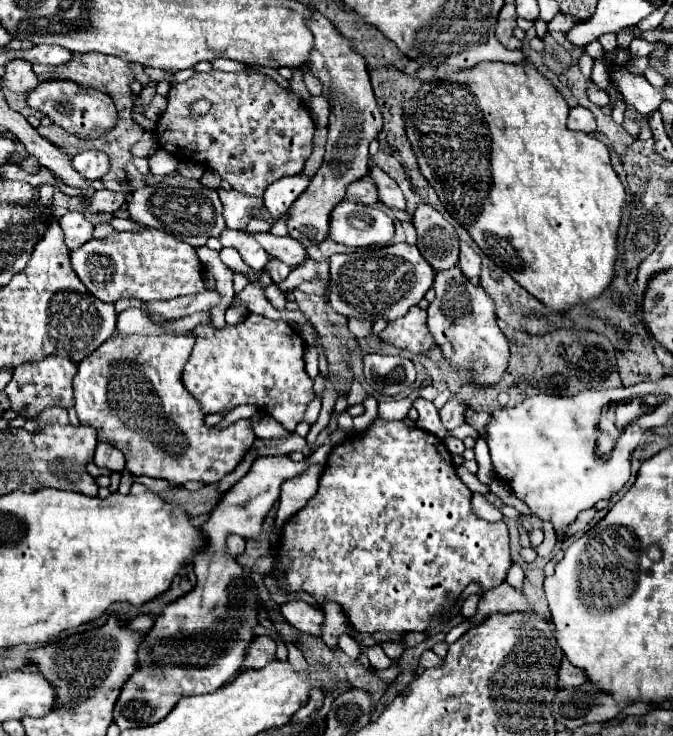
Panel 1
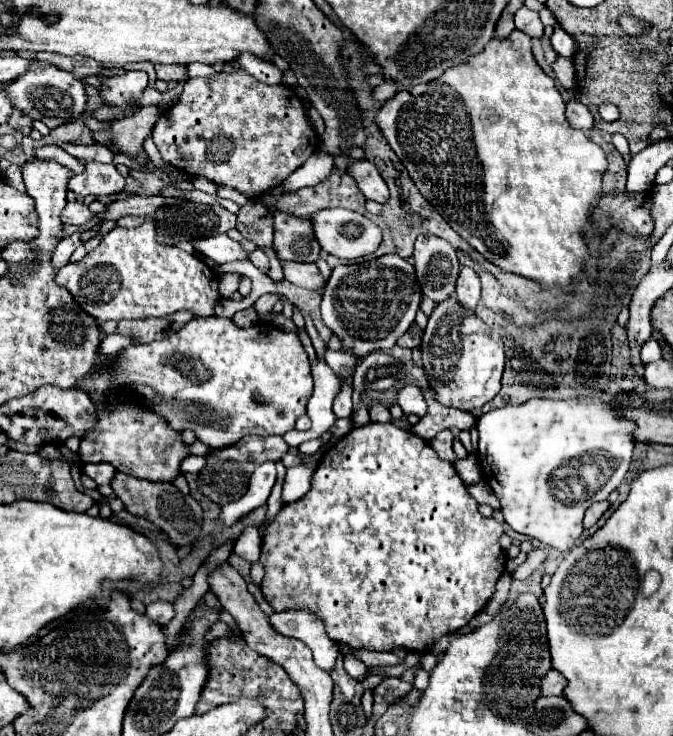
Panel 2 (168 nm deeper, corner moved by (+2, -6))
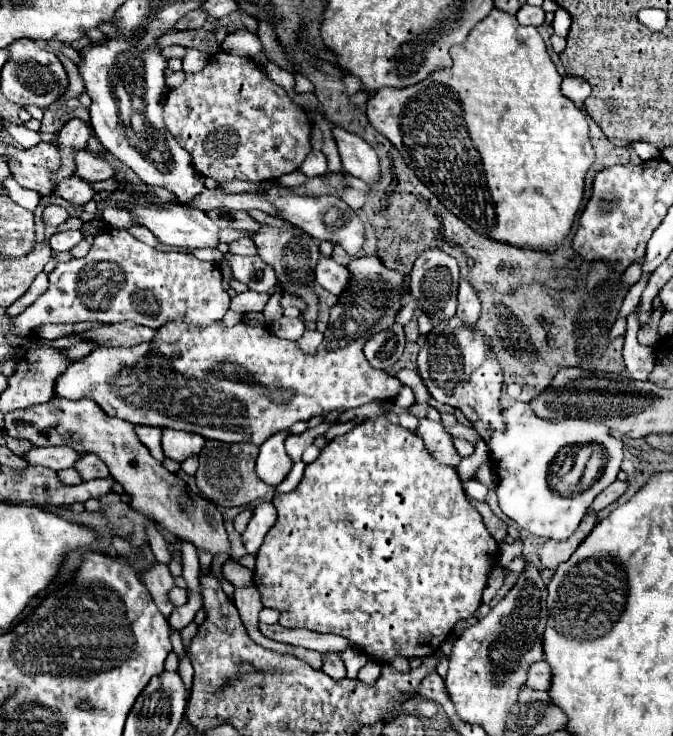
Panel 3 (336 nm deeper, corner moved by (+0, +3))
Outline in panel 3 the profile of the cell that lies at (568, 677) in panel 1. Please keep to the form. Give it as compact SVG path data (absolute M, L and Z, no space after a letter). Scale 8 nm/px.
M546 660L530 666L526 686L534 688L534 690L548 690L552 686L552 668L548 666Z

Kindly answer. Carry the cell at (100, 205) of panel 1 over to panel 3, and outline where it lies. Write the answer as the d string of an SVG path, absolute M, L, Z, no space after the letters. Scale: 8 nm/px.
M50 204L50 206L44 208L44 222L46 222L46 226L60 226L68 218L70 218L68 210L62 208L60 204Z

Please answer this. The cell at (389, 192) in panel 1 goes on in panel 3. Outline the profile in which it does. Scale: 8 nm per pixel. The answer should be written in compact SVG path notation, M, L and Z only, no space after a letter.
M342 128L332 130L342 158L342 166L348 174L364 180L368 186L380 182L380 162L376 152L356 134L350 134Z

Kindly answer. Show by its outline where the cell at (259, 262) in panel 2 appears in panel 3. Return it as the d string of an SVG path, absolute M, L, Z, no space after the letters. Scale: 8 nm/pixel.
M240 238L240 240L234 240L230 244L230 252L232 254L244 254L244 256L256 256L258 246L252 242L252 238Z

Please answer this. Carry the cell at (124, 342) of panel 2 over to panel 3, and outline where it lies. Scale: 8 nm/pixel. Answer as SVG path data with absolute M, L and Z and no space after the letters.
M82 340L82 342L78 342L78 344L74 344L74 346L68 348L68 358L72 358L74 362L76 362L76 360L82 360L82 358L84 358L86 354L90 354L94 348L98 348L96 342L92 342L92 340Z

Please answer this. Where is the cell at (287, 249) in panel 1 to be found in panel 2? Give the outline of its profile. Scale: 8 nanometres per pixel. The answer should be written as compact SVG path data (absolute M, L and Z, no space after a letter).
M282 263L282 269L284 269L284 277L294 285L300 285L312 291L318 291L324 287L322 273L314 263Z

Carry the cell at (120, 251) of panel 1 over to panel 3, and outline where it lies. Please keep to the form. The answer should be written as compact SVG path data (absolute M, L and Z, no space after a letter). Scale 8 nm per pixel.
M108 228L98 234L92 242L90 252L84 258L74 258L66 264L58 264L50 274L48 290L22 314L16 316L16 334L26 334L34 326L50 324L50 322L100 322L114 324L132 320L142 326L160 328L166 322L188 322L202 324L222 320L226 310L230 308L230 296L222 288L222 274L212 262L198 260L194 254L182 252L160 252L156 248L146 246L138 238L134 238L126 228Z

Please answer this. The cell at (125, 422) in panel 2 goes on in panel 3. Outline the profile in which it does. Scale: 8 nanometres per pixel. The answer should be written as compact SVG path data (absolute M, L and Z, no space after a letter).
M52 446L52 448L32 448L24 458L30 464L40 464L58 472L74 468L74 464L82 458L82 454L76 452L72 446Z

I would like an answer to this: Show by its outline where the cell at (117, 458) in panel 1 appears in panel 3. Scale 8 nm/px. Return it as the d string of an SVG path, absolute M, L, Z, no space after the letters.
M86 454L84 458L80 458L80 462L74 466L76 470L80 470L80 476L84 480L92 480L92 478L108 478L108 466L96 456L96 454Z

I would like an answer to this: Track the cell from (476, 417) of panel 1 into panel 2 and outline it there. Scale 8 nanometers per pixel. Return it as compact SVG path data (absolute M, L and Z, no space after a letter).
M420 389L426 403L428 403L428 411L426 415L412 427L414 433L418 433L418 437L430 441L436 433L440 433L442 429L448 429L448 427L458 427L458 429L470 429L474 425L474 417L470 413L464 413L464 411L458 411L458 409L448 409L448 407L442 407L434 395L430 393L430 389Z

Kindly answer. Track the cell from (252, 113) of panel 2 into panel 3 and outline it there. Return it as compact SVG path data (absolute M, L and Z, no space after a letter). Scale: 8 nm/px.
M216 52L204 70L186 74L186 80L168 92L164 102L164 124L176 142L190 152L194 168L202 176L210 176L218 182L232 182L236 178L252 182L276 180L282 174L298 170L300 162L312 150L312 126L304 108L294 104L286 90L270 80L254 60L228 52Z

